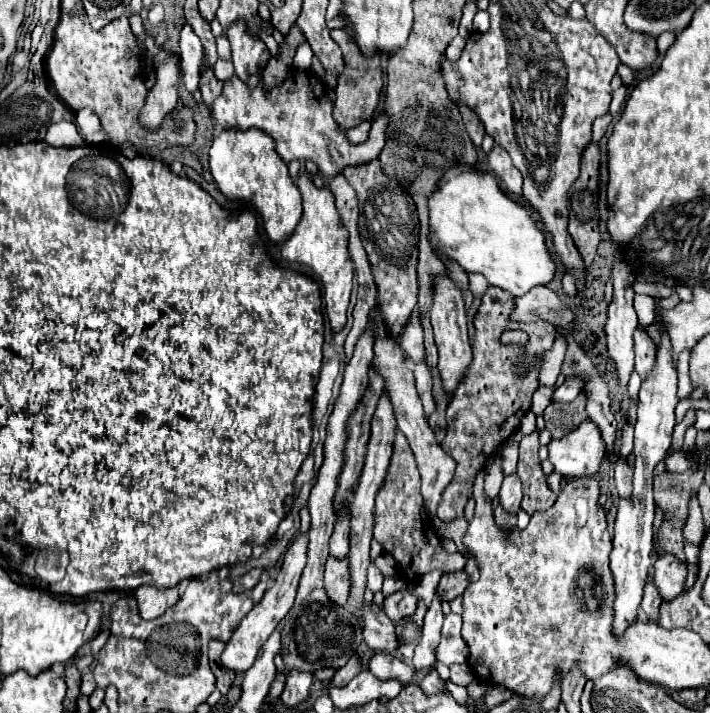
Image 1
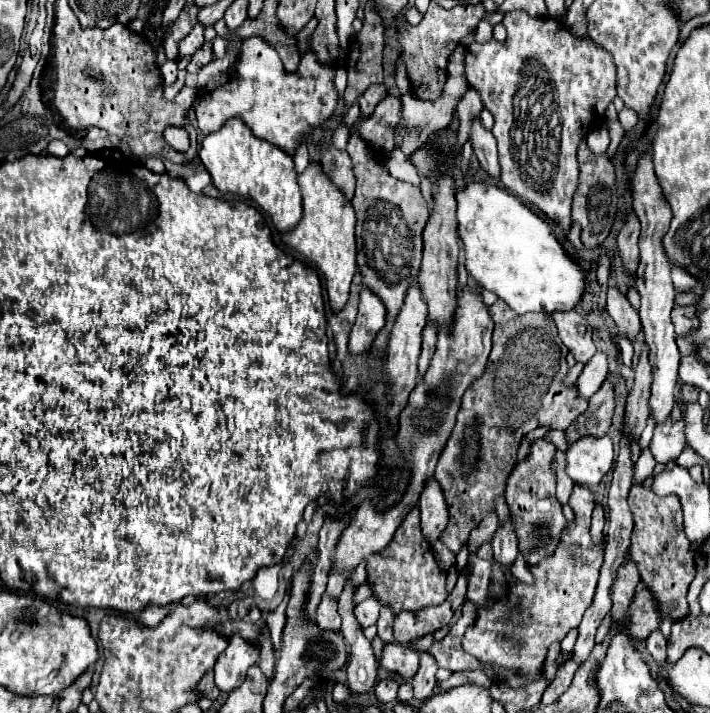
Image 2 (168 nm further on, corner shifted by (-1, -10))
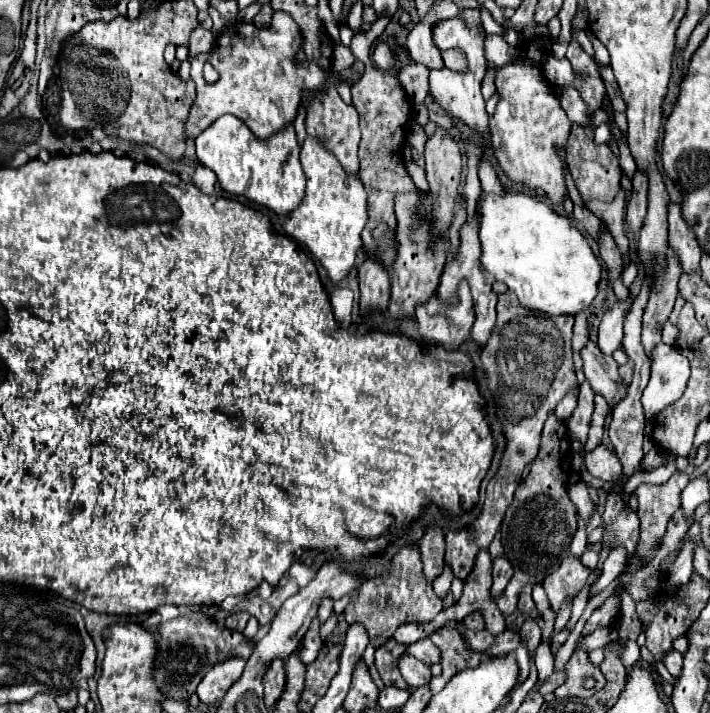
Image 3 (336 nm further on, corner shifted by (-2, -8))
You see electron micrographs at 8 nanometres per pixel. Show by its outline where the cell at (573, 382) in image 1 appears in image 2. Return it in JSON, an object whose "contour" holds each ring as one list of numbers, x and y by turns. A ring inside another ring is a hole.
{"contour":[[597,352,591,362,583,368,579,380,575,382,575,388,579,390,579,394,583,394,583,398,591,398,603,384,603,380,607,378,607,356,603,352]]}

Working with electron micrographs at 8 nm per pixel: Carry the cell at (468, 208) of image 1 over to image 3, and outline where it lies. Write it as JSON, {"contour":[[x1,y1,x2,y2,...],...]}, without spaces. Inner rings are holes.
{"contour":[[522,192,482,194,476,204,476,218,478,218,478,238,482,244,482,258,480,258,482,268,490,276,494,276,494,280,504,282,508,290,512,290,518,296,522,308,558,316,558,314,578,314,592,304,600,282,602,266,596,260,588,240,570,222,570,218,558,214,546,202,534,200,532,196]]}

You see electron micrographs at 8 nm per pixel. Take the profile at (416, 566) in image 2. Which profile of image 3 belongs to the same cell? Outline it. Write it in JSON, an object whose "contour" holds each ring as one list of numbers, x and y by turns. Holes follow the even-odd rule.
{"contour":[[416,544,402,546,400,552,390,562,390,572,376,578,364,578,358,596,344,610,348,624,362,622,368,630,370,642,378,648,384,644,396,628,404,622,430,622,442,610,442,598,434,594,432,582,426,580,422,572,422,560]]}

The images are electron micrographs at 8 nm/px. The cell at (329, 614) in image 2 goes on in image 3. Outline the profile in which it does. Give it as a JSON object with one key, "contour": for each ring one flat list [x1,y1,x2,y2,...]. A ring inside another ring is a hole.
{"contour":[[312,620,312,624,310,624,310,628,308,628,308,632,304,634,304,640,302,640,302,654,300,654,300,658,306,662,306,664,310,664,310,662,314,662,316,660,316,656,320,654,320,648,322,648,322,638,320,638,320,626,322,626,322,622,320,620]]}

